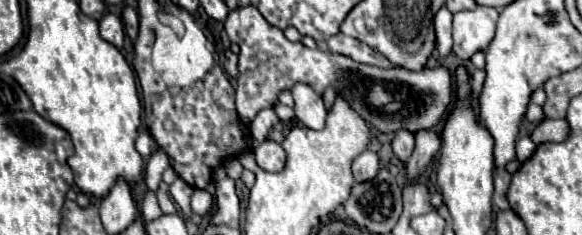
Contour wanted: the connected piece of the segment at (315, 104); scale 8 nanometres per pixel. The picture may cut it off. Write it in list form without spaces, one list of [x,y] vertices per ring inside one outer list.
[[[297,84],[297,88],[293,88],[291,94],[295,98],[297,122],[311,128],[311,130],[323,130],[327,110],[323,106],[321,96],[317,96],[307,84]]]

